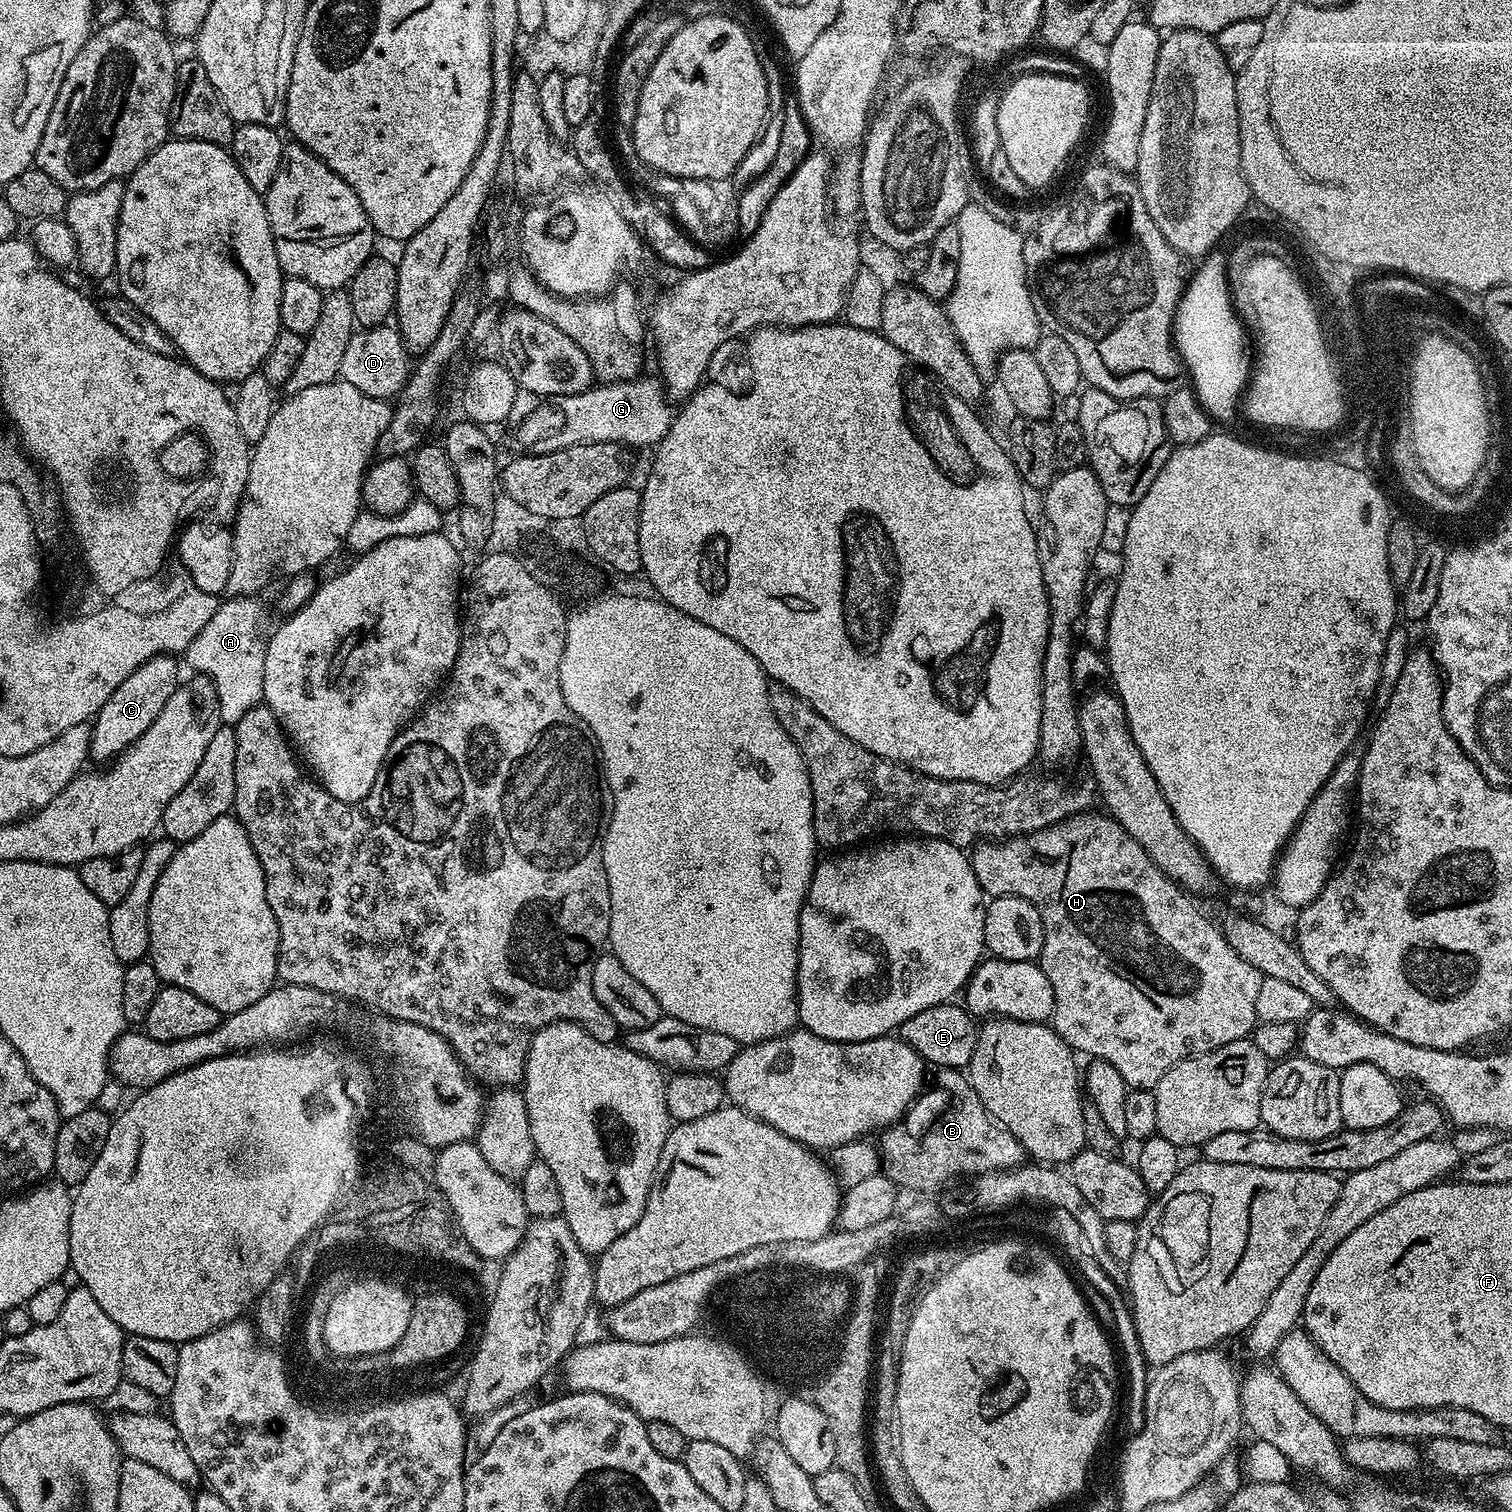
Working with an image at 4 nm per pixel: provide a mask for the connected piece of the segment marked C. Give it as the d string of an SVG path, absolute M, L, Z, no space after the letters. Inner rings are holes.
M161 654L150 658L146 662L142 662L142 666L138 666L138 670L134 670L134 674L130 674L130 678L126 678L126 682L122 682L122 686L118 686L118 690L114 690L114 694L110 694L110 698L106 698L102 710L98 710L91 721L90 756L93 761L111 762L115 760L134 742L138 742L138 738L142 738L142 734L146 734L146 730L150 730L154 718L158 718L158 714L162 714L162 706L166 706L170 694L174 694L174 690L181 687L180 668L182 669L181 661L175 655Z

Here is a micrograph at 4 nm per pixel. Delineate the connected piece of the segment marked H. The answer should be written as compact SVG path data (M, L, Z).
M1085 810L1077 815L1069 816L1059 824L1050 824L1040 832L1031 832L1025 836L1014 836L1003 842L980 842L971 849L970 859L972 869L978 878L978 886L984 891L985 897L1017 896L1026 898L1038 910L1044 927L1044 945L1038 957L1040 969L1050 982L1050 990L1054 994L1050 1026L1067 1042L1073 1053L1085 1052L1085 1057L1094 1060L1105 1060L1122 1074L1129 1089L1155 1089L1156 1083L1178 1062L1188 1060L1192 1056L1201 1056L1210 1050L1218 1050L1235 1040L1243 1040L1255 1029L1258 1021L1256 1007L1258 1006L1258 990L1262 990L1264 977L1246 958L1242 958L1226 942L1223 931L1216 928L1200 913L1193 897L1181 888L1174 880L1169 880L1164 871L1159 868L1130 838L1130 834L1121 824L1107 814L1095 816L1092 810Z

